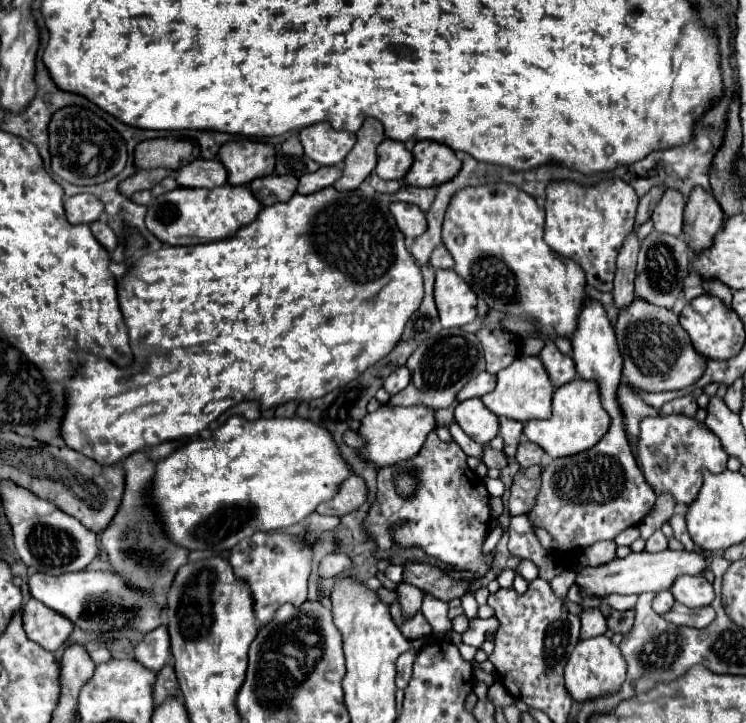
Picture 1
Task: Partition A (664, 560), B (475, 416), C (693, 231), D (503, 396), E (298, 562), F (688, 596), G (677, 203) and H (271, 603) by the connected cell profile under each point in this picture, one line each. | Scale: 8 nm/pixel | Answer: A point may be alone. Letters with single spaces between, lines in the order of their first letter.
A
B
C
D
E H
F
G

